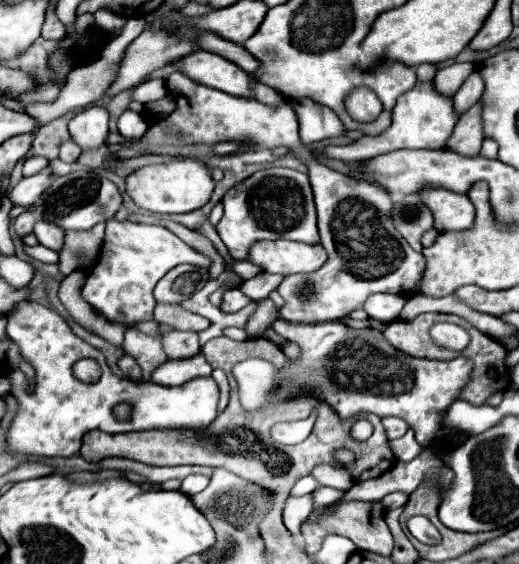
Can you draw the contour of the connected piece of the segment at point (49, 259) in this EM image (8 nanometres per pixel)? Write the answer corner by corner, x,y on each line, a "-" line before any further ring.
38,245
38,247
26,247
26,253
30,257
34,257
34,259
42,261
42,263
58,263
58,251
42,247
42,245

